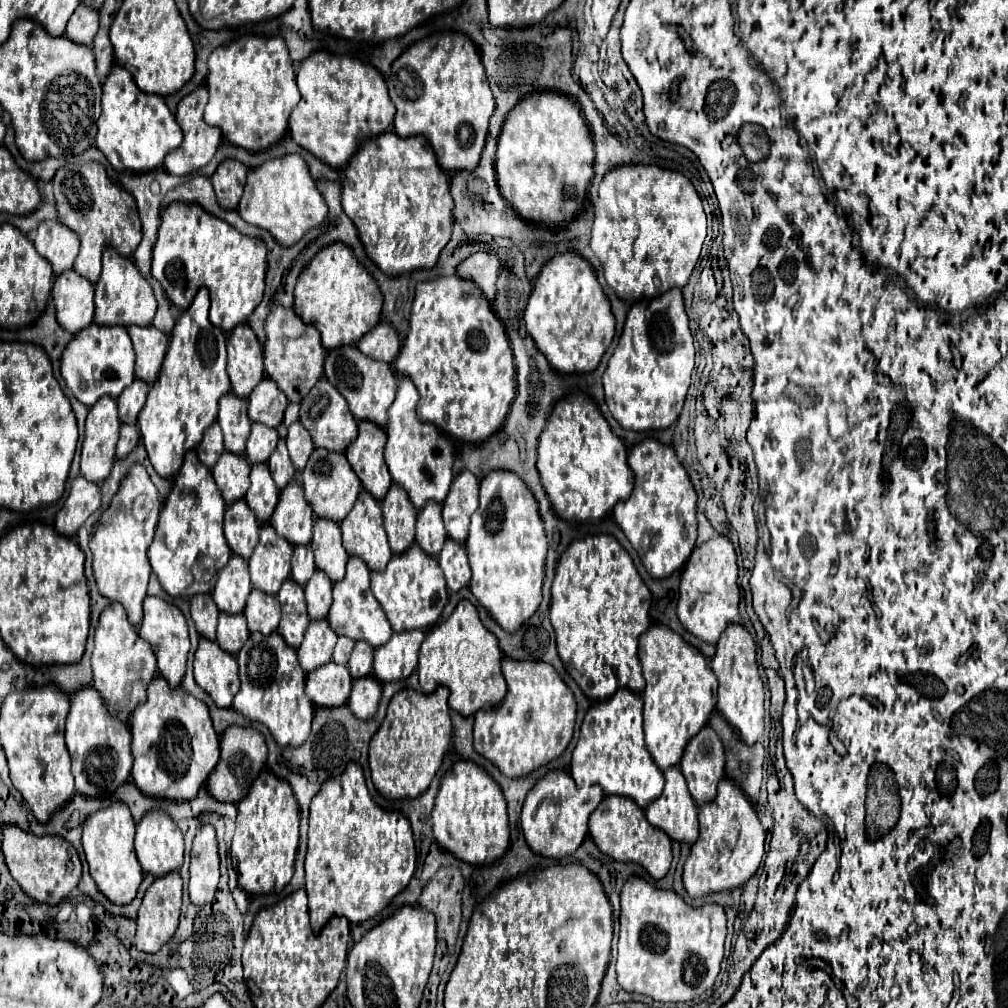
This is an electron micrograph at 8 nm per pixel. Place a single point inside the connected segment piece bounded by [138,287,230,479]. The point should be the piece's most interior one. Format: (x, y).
(184, 400)

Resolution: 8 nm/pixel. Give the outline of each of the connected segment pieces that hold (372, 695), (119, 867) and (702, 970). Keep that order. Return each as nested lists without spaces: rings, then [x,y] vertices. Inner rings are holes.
[[[368,675],[368,677],[354,681],[348,707],[356,717],[372,719],[378,711],[380,699],[382,699],[382,685],[380,681],[376,681],[376,677]]]
[[[116,801],[110,807],[88,815],[84,823],[82,845],[90,865],[90,875],[96,881],[98,889],[116,905],[132,903],[144,877],[134,851],[134,831],[136,823],[132,819],[128,805],[124,805],[122,801]]]
[[[630,877],[620,893],[620,939],[618,939],[618,985],[628,993],[640,993],[656,1001],[690,1001],[700,993],[712,989],[722,963],[726,939],[726,913],[720,905],[704,905],[704,909],[690,907],[680,895],[668,889],[658,889],[642,877]]]

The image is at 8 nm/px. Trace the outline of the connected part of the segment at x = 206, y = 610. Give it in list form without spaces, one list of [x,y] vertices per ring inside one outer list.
[[[202,593],[202,595],[194,595],[190,601],[190,611],[192,611],[192,619],[194,625],[198,629],[198,633],[210,641],[216,639],[216,625],[218,625],[218,607],[212,601],[210,593]]]

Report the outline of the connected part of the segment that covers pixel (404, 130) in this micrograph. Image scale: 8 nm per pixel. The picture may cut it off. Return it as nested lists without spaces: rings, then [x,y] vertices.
[[[440,33],[414,43],[394,63],[386,77],[390,99],[396,105],[394,131],[400,137],[424,135],[446,171],[472,171],[488,135],[494,97],[486,81],[476,45],[462,33]]]

